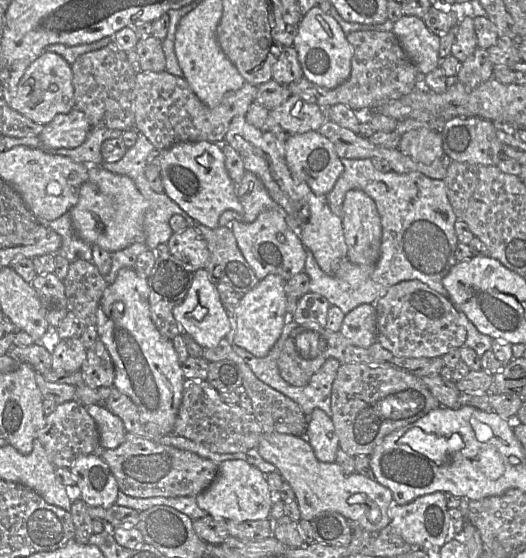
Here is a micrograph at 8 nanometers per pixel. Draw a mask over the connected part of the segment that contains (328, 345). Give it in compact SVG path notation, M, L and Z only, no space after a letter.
M317 323L298 324L292 329L283 344L277 360L281 377L290 385L302 387L308 384L312 376L328 358L335 358L343 363L364 363L374 366L390 366L405 370L415 376L439 376L445 363L442 357L409 358L394 355L378 341L367 348L353 345L340 331L332 332Z

